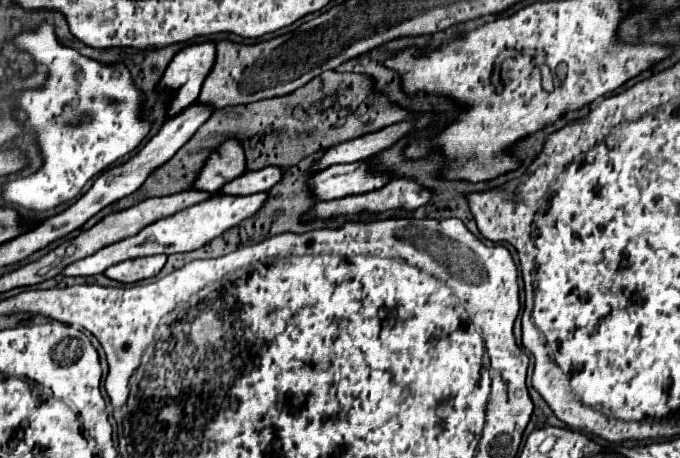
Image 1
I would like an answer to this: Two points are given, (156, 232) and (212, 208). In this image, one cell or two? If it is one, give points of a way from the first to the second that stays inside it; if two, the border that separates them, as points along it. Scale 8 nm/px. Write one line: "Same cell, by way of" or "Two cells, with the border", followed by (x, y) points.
Same cell, by way of (167, 238)

